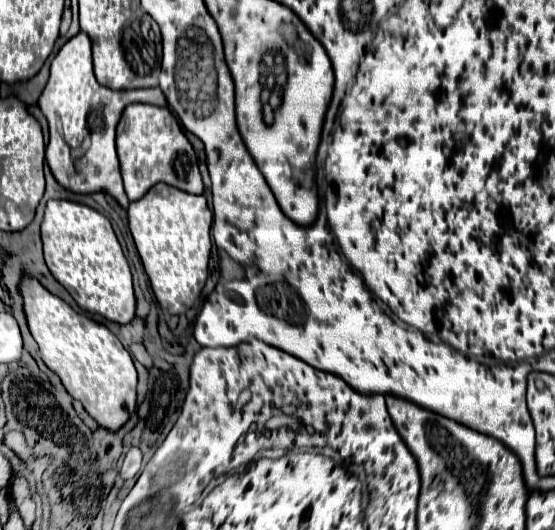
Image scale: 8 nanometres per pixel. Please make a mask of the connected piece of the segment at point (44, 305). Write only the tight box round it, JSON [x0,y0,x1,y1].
[19,277,137,431]

